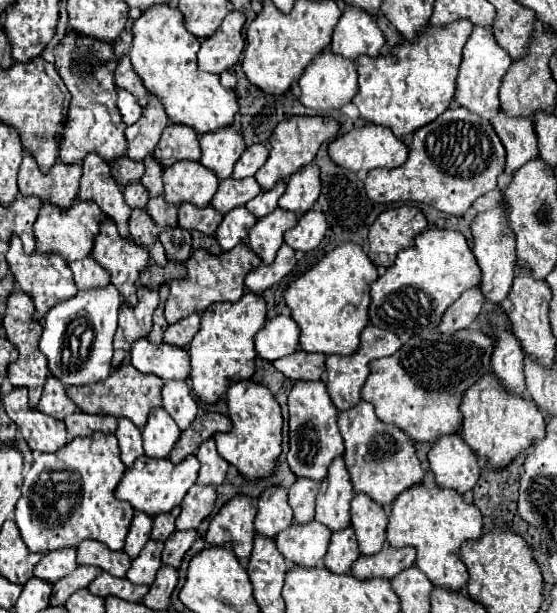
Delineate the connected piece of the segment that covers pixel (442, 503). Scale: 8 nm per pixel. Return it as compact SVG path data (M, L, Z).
M422 485L412 487L398 495L392 505L386 541L394 549L414 547L416 567L430 579L434 587L448 591L462 591L468 585L466 565L460 561L458 551L464 541L478 541L482 537L482 515L478 507L466 503L456 491L440 487L426 489Z

